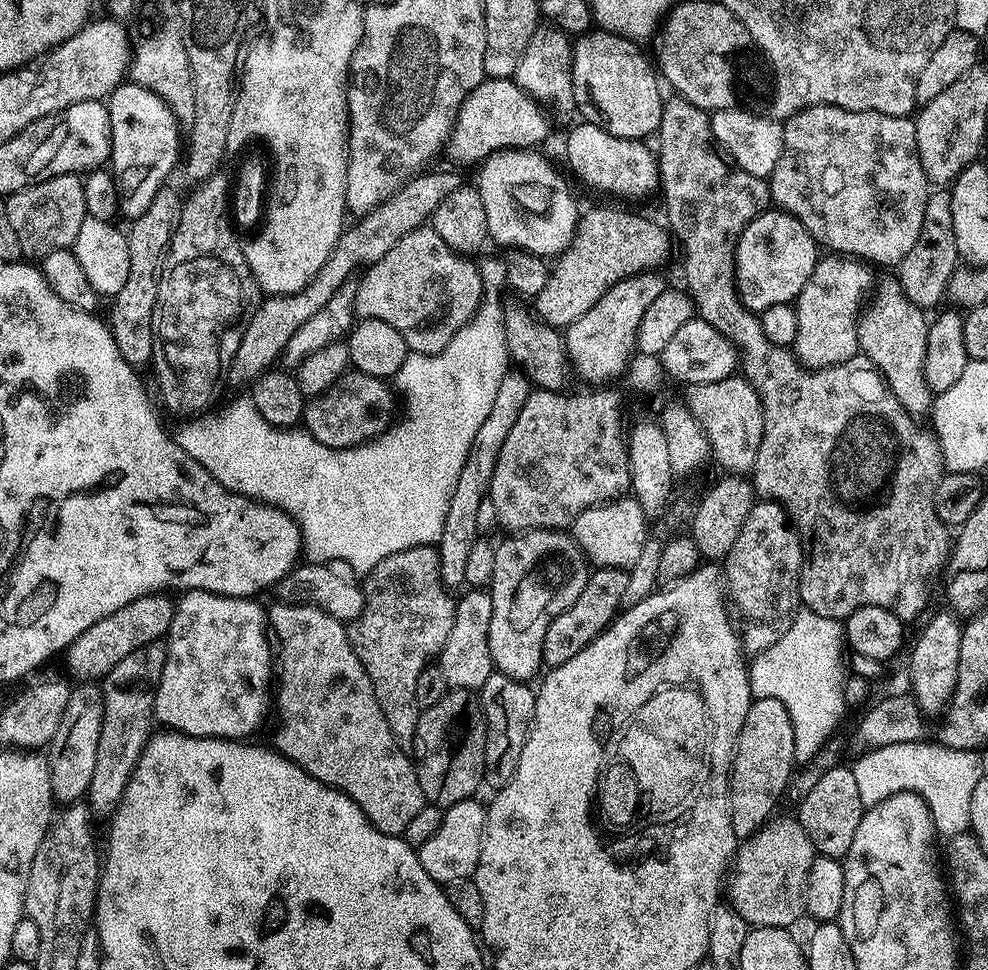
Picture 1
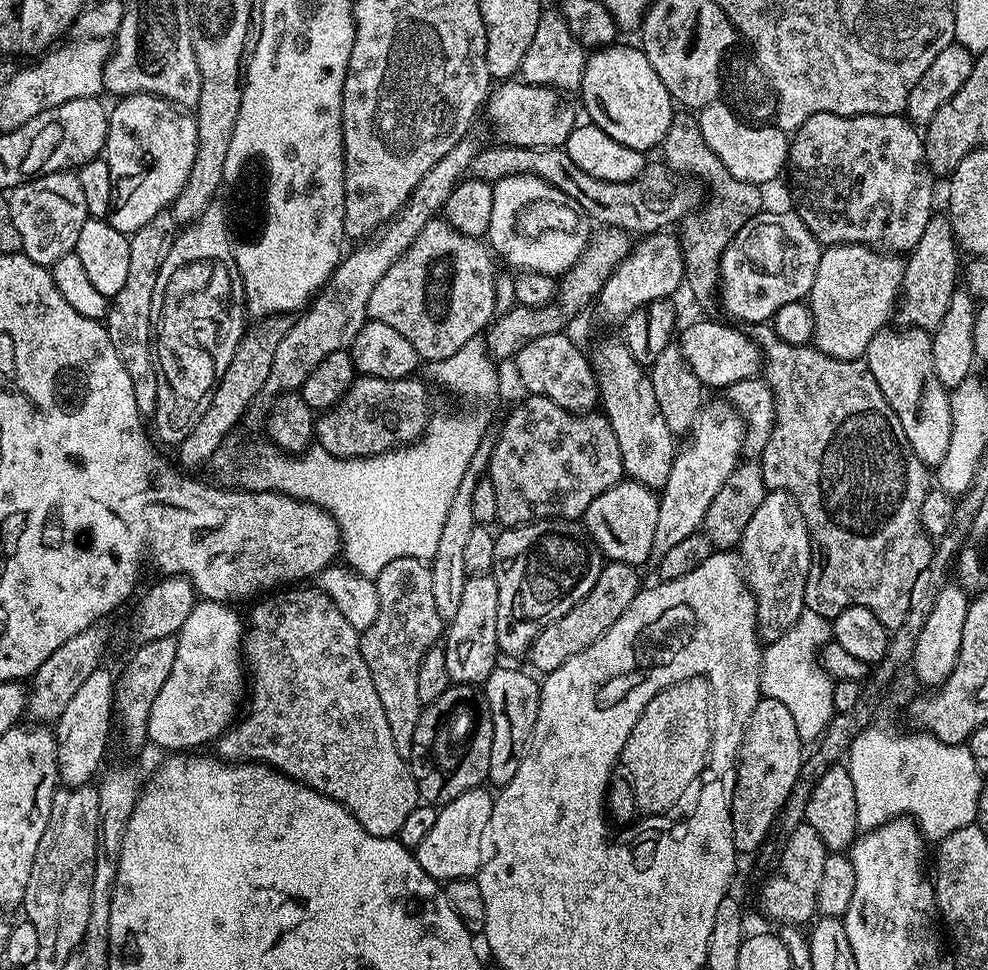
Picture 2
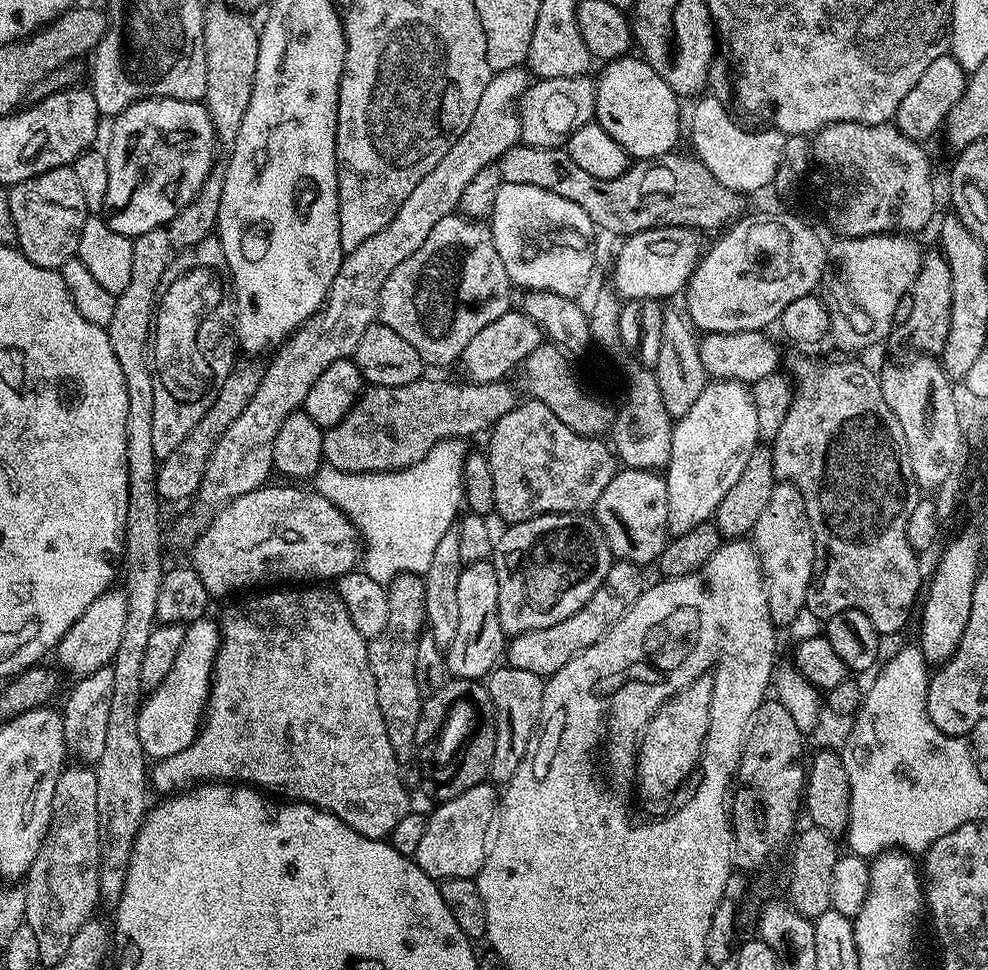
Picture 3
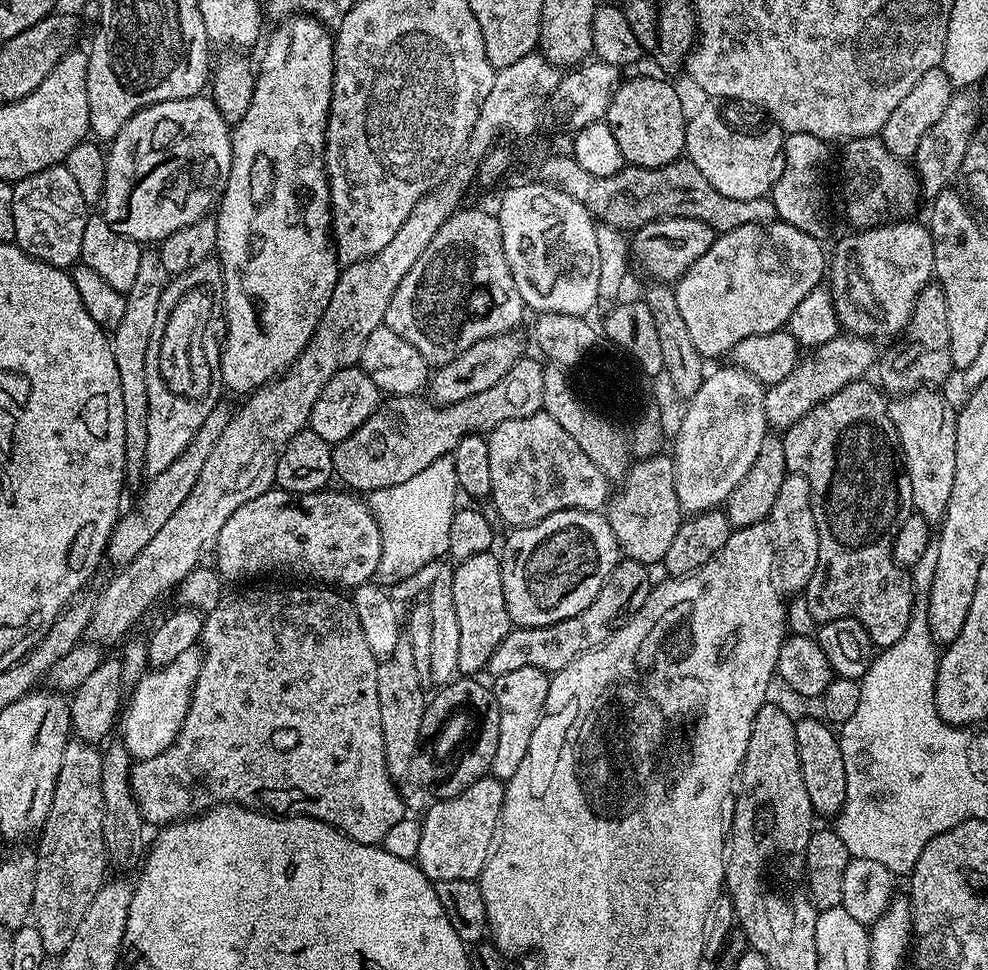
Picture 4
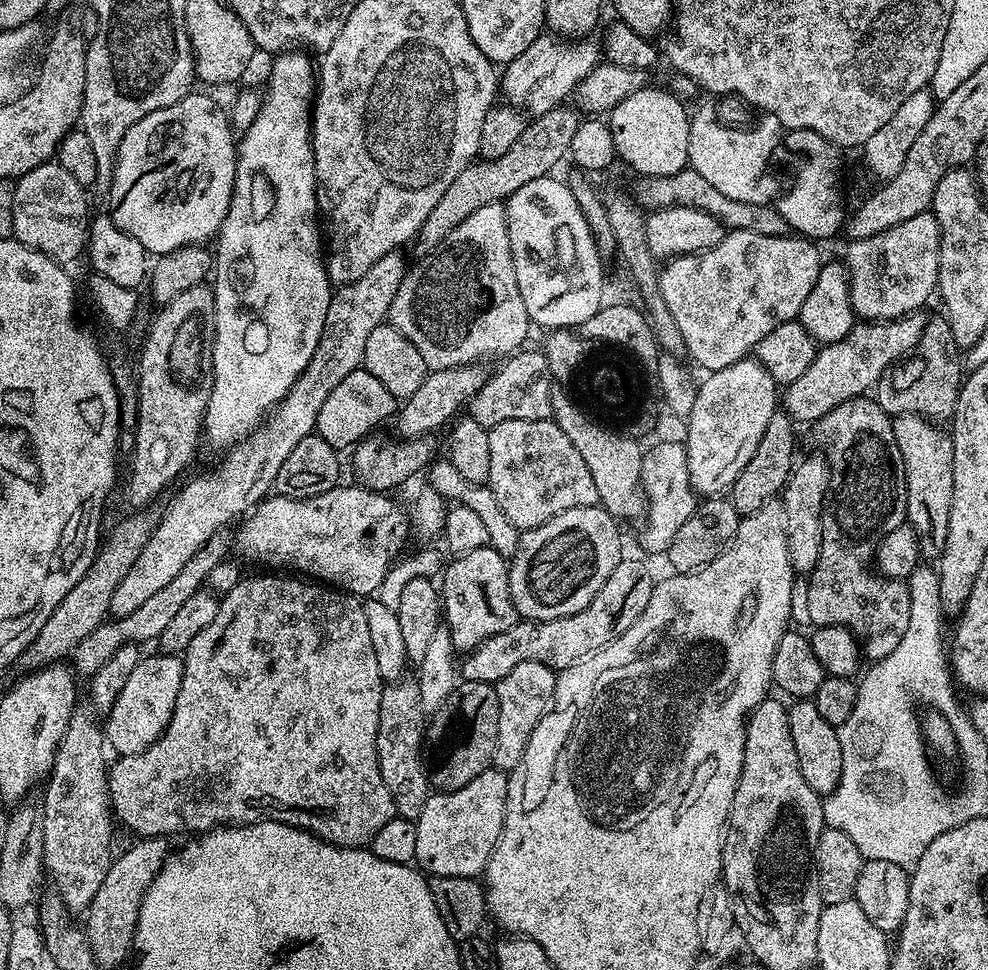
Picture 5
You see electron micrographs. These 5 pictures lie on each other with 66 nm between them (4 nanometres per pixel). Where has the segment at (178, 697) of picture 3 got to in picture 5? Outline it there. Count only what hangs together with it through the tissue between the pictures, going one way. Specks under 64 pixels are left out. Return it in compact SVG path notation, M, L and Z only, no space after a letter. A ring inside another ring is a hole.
M176 654L145 655L130 670L126 678L126 686L122 686L122 694L114 702L114 706L106 714L106 740L116 754L133 756L146 750L159 740L164 728L174 714L174 702L178 698L178 686L182 686L184 662Z

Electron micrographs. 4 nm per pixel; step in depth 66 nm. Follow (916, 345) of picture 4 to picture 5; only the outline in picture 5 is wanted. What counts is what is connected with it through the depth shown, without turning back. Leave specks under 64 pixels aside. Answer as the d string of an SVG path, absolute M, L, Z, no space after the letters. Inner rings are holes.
M936 314L936 317L929 319L922 330L922 338L916 349L905 359L890 365L882 374L882 378L874 389L876 405L889 416L922 416L933 422L948 422L952 419L952 411L956 409L956 399L960 393L962 383L962 350L954 342L954 334L943 315Z

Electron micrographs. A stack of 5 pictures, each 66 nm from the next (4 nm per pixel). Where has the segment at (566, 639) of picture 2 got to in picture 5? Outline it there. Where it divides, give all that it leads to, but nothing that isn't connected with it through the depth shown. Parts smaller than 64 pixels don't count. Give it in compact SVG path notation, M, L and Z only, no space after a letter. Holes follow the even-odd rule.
M622 558L618 562L618 566L614 566L614 570L610 570L610 578L606 578L606 582L602 582L598 594L594 594L594 598L590 598L590 602L586 606L582 606L582 610L578 610L578 614L570 614L553 620L517 619L516 624L510 626L510 630L502 630L502 634L494 634L494 638L486 638L486 642L482 642L467 653L459 661L459 675L464 680L496 685L502 678L506 678L506 674L510 674L510 670L514 670L514 666L518 666L518 662L542 662L542 666L553 670L569 668L571 664L576 664L599 652L617 636L626 634L626 630L630 630L630 626L634 626L634 622L638 622L640 615L646 610L646 602L650 602L653 587L652 572L642 561Z

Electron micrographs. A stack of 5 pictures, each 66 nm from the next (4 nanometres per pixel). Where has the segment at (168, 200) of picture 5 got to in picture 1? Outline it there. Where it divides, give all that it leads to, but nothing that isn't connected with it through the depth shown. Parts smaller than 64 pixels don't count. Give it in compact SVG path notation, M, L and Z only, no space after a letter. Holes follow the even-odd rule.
M122 82L112 91L106 100L108 117L110 118L110 130L112 131L112 155L110 157L110 171L116 177L116 193L120 203L118 212L125 216L128 222L138 219L154 202L154 198L160 193L161 188L169 183L168 175L177 171L182 160L182 131L172 109L164 103L163 98L155 96L150 90L146 90L140 84Z

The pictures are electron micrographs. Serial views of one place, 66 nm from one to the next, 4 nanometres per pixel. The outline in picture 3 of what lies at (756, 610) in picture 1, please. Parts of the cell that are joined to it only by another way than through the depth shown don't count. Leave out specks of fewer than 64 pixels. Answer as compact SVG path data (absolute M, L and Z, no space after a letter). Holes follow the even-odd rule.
M777 483L770 494L770 506L766 506L758 522L754 522L750 540L760 557L772 623L790 626L798 613L805 611L804 603L808 587L812 585L814 566L814 538L806 518L806 506L802 502L802 494L793 484Z

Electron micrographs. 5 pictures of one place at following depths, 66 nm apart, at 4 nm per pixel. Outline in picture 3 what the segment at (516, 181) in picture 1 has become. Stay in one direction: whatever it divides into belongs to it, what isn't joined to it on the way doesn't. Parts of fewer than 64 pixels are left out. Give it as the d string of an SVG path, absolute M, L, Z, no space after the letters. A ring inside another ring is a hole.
M501 183L490 227L498 258L517 289L576 298L587 286L592 276L594 225L582 206L538 186Z

